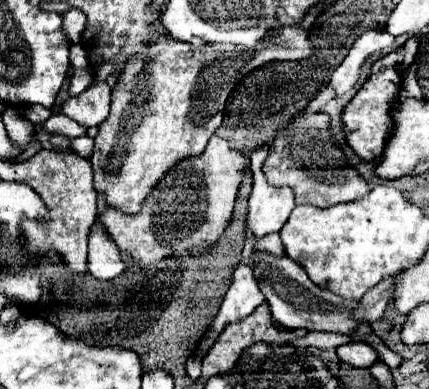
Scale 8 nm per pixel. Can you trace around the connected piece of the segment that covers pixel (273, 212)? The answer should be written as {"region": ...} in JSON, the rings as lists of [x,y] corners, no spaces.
{"region":[[[263,145],[251,154],[251,172],[254,178],[254,186],[252,186],[252,194],[248,200],[248,220],[246,220],[246,236],[252,234],[256,238],[264,238],[266,234],[272,232],[280,232],[280,228],[284,226],[284,222],[288,220],[290,212],[294,210],[294,192],[290,192],[290,188],[270,188],[270,184],[266,184],[266,178],[262,176],[262,164],[268,156],[269,145]]]}

